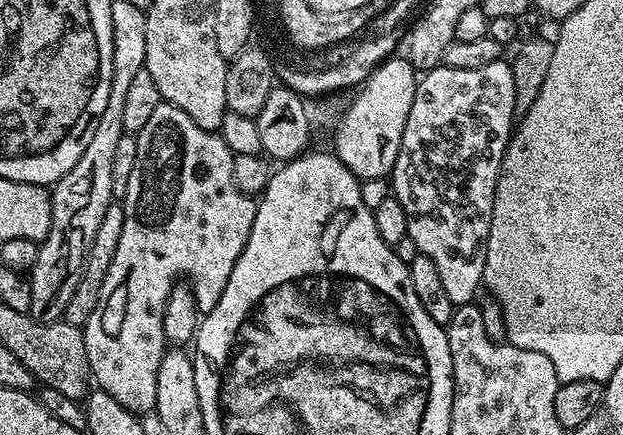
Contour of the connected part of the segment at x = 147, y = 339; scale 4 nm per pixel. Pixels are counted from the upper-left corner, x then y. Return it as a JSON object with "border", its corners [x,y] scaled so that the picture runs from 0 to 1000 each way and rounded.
{"border":[[[258,234],[252,241],[250,251],[246,253],[246,262],[239,269],[239,280],[233,283],[230,297],[217,313],[217,324],[220,326],[220,363],[213,372],[213,400],[210,402],[210,414],[205,423],[205,448],[204,467],[197,469],[197,480],[201,483],[201,520],[194,526],[194,556],[188,556],[188,584],[181,584],[181,602],[175,602],[175,621],[169,630],[169,648],[162,657],[162,685],[156,685],[156,703],[149,713],[149,722],[143,722],[140,743],[133,747],[133,775],[136,777],[136,805],[143,814],[143,841],[146,844],[146,869],[148,876],[156,885],[157,899],[173,901],[181,915],[201,933],[209,947],[218,952],[236,952],[244,945],[252,924],[252,846],[258,841],[258,823],[262,821],[265,807],[265,779],[262,772],[262,749],[260,749],[260,726],[265,722],[266,690],[273,680],[274,664],[284,653],[284,641],[281,634],[295,634],[292,639],[295,646],[303,648],[310,678],[313,678],[315,694],[319,701],[321,720],[331,722],[342,713],[342,703],[348,703],[348,694],[355,685],[355,676],[361,667],[361,657],[368,648],[368,630],[374,630],[374,611],[380,602],[380,593],[393,575],[396,563],[396,549],[400,538],[406,529],[406,501],[409,499],[409,483],[413,476],[411,462],[404,453],[396,451],[384,430],[374,418],[374,372],[377,370],[377,352],[368,345],[368,336],[358,324],[356,310],[350,301],[337,303],[329,299],[323,290],[316,290],[316,280],[310,280],[310,271],[303,271],[303,262],[297,262],[297,253],[291,253],[284,244],[276,239]]]}

